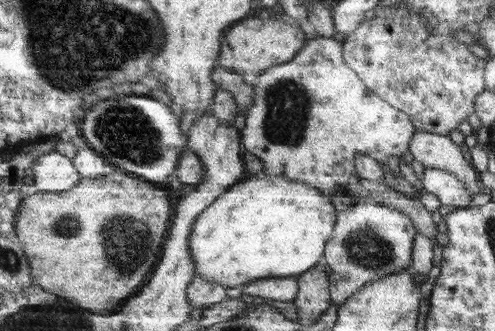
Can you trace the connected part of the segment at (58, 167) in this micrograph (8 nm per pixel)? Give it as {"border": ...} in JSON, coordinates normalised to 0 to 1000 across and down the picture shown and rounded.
{"border":[[[111,453],[81,468],[61,505],[69,559],[79,577],[97,583],[137,583],[168,535],[147,480]]]}

